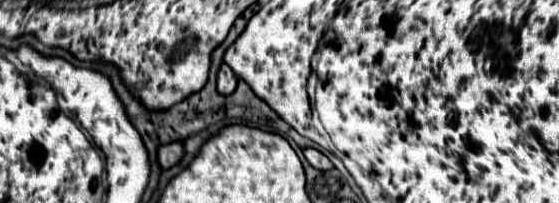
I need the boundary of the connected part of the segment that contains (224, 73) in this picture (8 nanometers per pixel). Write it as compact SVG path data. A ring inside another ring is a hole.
M221 64L219 72L217 72L217 90L219 90L219 94L227 96L227 94L231 94L235 90L235 86L237 86L235 72L227 64Z

